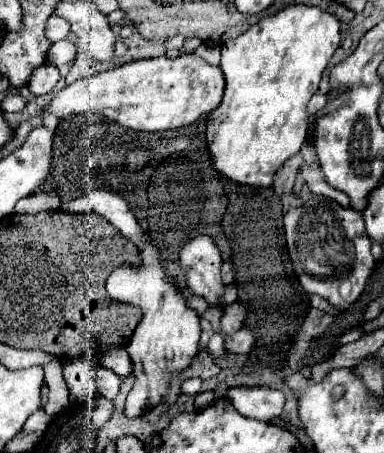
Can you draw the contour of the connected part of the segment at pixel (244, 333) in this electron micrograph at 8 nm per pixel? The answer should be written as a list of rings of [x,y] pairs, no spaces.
[[[240,329],[238,333],[230,335],[224,339],[224,347],[228,353],[234,353],[234,355],[246,355],[252,351],[254,347],[254,337],[248,329]]]

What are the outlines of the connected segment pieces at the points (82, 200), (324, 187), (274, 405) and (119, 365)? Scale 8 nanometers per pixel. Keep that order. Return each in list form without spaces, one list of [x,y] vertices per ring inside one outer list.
[[[90,191],[70,203],[62,203],[64,211],[94,211],[102,217],[106,217],[124,237],[128,237],[138,249],[144,247],[146,231],[138,223],[138,219],[132,215],[126,199],[122,199],[116,193],[110,191]]]
[[[302,163],[300,167],[300,173],[306,181],[306,185],[310,187],[310,191],[314,195],[322,195],[322,197],[328,197],[328,199],[334,199],[336,203],[348,207],[348,197],[342,193],[342,191],[336,191],[334,187],[330,187],[326,181],[324,181],[324,175],[322,175],[322,169],[318,163]]]
[[[232,385],[228,387],[226,399],[234,405],[234,409],[252,419],[270,421],[274,417],[280,417],[286,397],[278,389],[264,389],[264,387],[248,387],[248,385]]]
[[[114,347],[114,349],[106,351],[104,355],[100,355],[100,365],[112,369],[116,375],[120,375],[122,381],[132,373],[132,363],[130,363],[124,347]]]

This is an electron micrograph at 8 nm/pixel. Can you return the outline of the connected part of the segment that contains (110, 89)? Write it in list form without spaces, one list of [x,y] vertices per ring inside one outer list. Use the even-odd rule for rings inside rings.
[[[160,55],[138,59],[66,85],[56,93],[48,109],[54,111],[58,119],[76,113],[94,113],[134,131],[168,131],[190,125],[214,111],[220,105],[222,95],[224,75],[220,67],[214,67],[196,55],[180,55],[176,59]]]

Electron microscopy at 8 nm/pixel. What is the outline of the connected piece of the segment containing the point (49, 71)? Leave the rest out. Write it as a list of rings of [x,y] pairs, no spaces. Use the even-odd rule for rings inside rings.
[[[44,63],[44,65],[34,69],[34,73],[32,73],[30,81],[28,81],[28,89],[34,95],[46,95],[46,93],[50,93],[56,87],[58,79],[60,79],[58,69],[52,67],[50,63]]]

